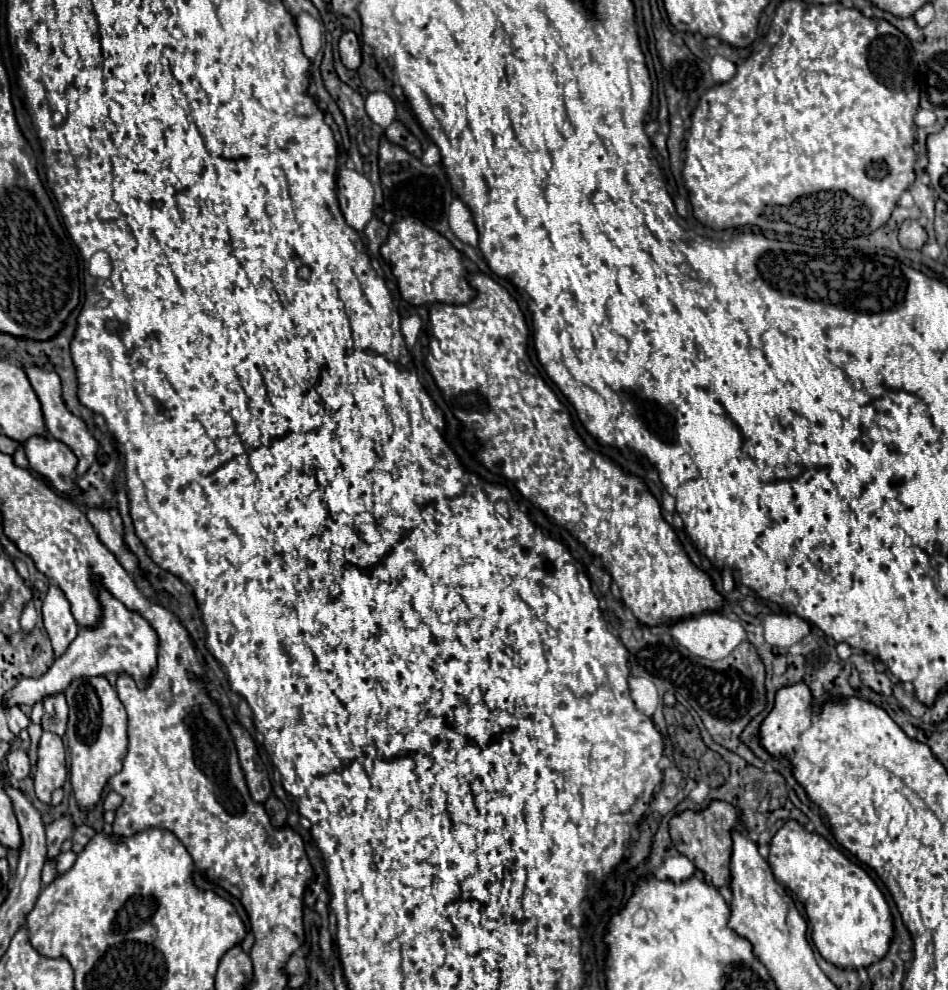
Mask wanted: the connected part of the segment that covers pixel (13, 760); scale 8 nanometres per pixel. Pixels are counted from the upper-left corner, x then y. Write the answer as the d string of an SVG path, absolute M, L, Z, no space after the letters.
M15 748L9 752L7 756L7 766L9 766L9 772L17 778L17 780L23 780L29 776L29 770L31 770L31 764L29 764L29 758L27 758L27 752Z

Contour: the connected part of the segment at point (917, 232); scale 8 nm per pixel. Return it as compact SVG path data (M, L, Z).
M905 220L899 228L899 244L909 250L919 250L927 242L927 232L917 220Z

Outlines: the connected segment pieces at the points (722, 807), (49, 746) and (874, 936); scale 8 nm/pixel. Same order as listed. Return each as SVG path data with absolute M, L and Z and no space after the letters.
M711 800L705 810L683 810L669 820L669 836L675 848L685 854L703 874L713 878L713 886L729 886L729 858L731 858L731 830L739 828L741 820L729 802Z
M43 732L37 748L37 772L35 772L35 794L41 802L51 802L51 792L61 788L67 778L65 746L57 734Z
M787 820L771 840L767 862L775 878L783 886L787 886L787 890L795 894L797 900L805 906L811 924L811 940L825 960L829 960L835 966L855 970L855 968L867 968L869 964L881 960L887 954L889 942L893 938L893 922L881 890L861 866L853 864L843 852L833 848L823 836L819 836L817 832L807 832L797 820Z

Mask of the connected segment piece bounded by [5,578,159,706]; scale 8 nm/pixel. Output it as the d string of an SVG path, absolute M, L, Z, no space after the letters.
M95 578L95 586L97 586L97 598L99 598L99 604L101 604L101 618L95 626L81 626L79 628L79 634L77 638L69 644L67 652L57 658L51 668L41 676L41 678L23 678L13 690L9 690L9 698L5 698L5 706L13 706L13 704L29 704L33 706L37 700L45 700L45 694L57 694L57 690L67 690L69 682L73 678L81 678L81 676L105 676L105 674L129 674L139 688L145 688L157 668L157 644L159 644L159 638L157 638L157 632L153 630L153 626L137 612L129 610L123 602L119 602L111 592L107 592L101 584L99 584L99 578Z

